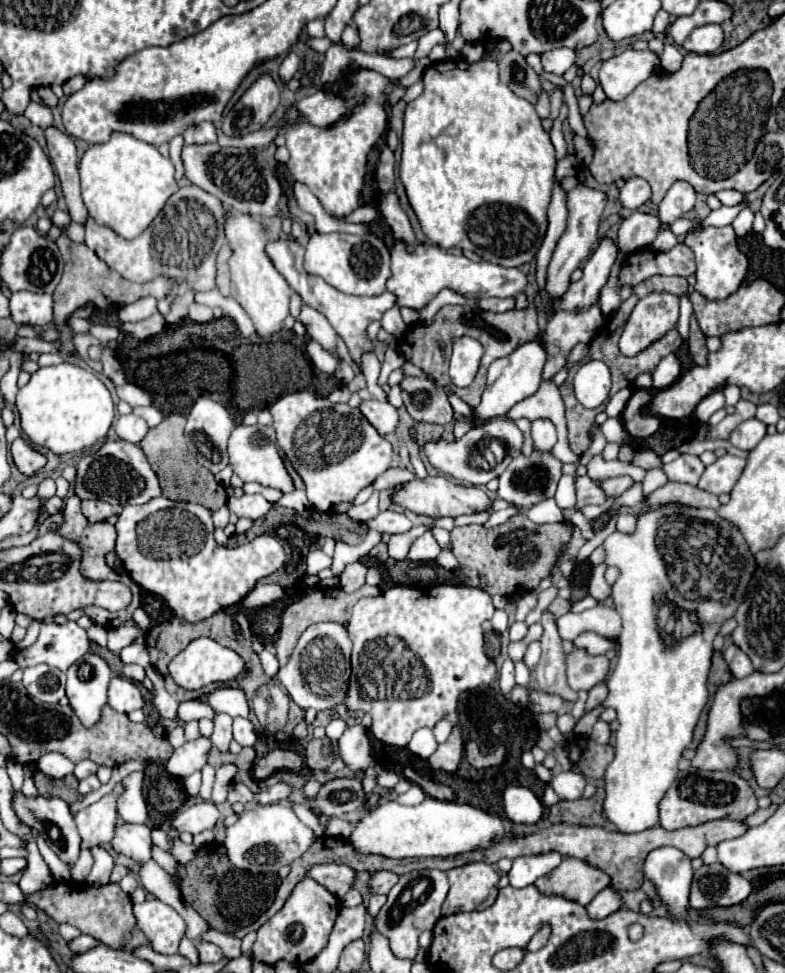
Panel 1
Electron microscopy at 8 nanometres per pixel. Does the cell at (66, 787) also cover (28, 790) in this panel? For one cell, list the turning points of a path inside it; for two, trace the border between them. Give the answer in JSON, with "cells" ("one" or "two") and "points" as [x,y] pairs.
{"cells":"two","points":[[36,770],[33,776],[33,780],[38,795]]}

